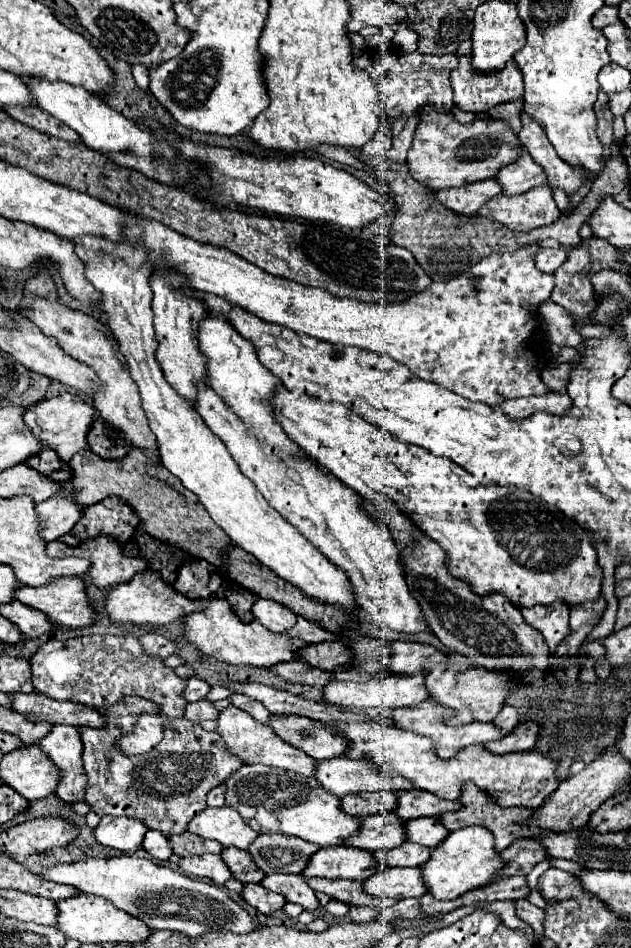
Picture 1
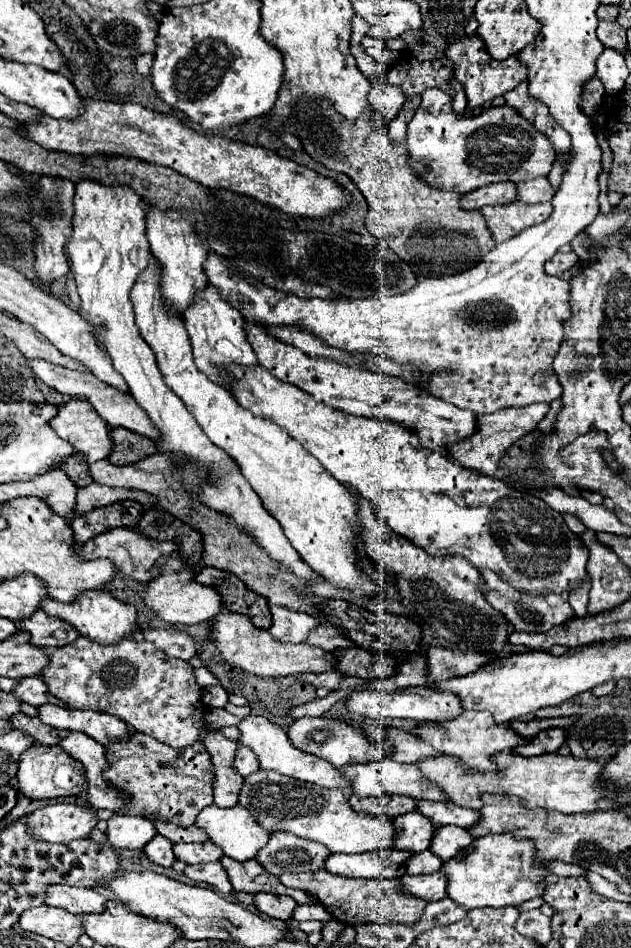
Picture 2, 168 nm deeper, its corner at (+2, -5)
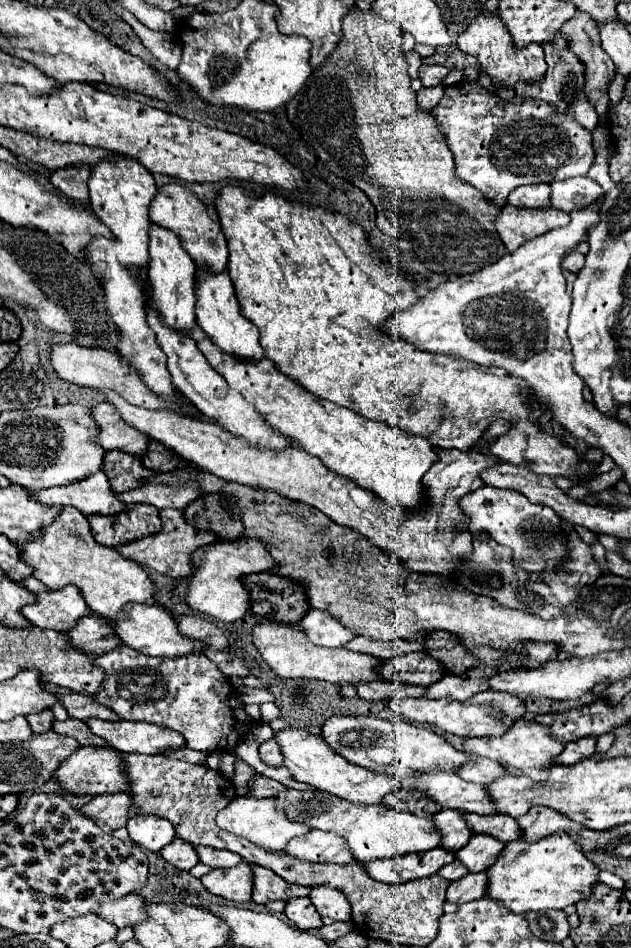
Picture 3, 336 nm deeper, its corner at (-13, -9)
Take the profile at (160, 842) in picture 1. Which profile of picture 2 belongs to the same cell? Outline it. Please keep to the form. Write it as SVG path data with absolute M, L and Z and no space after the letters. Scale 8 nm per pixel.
M156 835L146 847L144 847L144 853L148 855L148 859L156 865L162 865L162 867L172 867L172 863L176 861L174 853L172 853L172 843L162 837L162 835Z

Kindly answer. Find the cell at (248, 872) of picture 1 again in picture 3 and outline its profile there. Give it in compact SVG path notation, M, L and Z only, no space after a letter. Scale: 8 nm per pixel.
M255 867L253 869L253 901L255 903L267 903L267 901L289 901L295 897L307 897L309 895L309 887L301 887L301 885L291 885L287 881L283 881L279 875L271 873L271 869L265 867Z

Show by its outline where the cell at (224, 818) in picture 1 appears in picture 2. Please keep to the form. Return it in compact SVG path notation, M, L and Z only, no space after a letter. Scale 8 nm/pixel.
M218 805L204 807L198 813L198 817L196 817L196 827L200 827L202 831L206 831L208 839L212 843L216 843L218 847L222 847L224 855L228 855L228 857L232 857L236 861L254 859L256 853L268 843L268 837L270 837L270 831L266 831L260 825L256 825L256 821L250 815L250 811L244 809L244 807L240 807L240 805L234 805L230 809L222 809Z

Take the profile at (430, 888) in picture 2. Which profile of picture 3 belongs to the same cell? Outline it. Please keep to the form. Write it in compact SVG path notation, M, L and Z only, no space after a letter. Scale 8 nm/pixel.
M469 873L449 885L447 901L463 905L485 897L485 893L487 893L487 873Z

